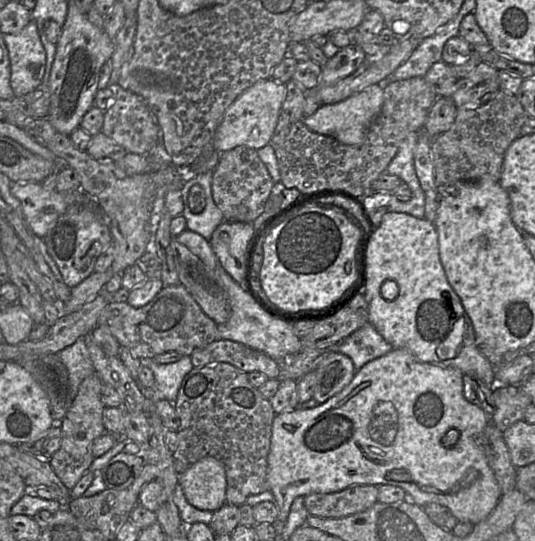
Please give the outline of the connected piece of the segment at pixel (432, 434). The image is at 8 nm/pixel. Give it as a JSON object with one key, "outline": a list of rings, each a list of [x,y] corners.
{"outline":[[[394,348],[387,354],[366,363],[356,371],[352,381],[337,395],[311,409],[293,409],[276,414],[272,424],[270,450],[267,458],[267,481],[269,491],[274,495],[278,509],[278,521],[285,524],[293,501],[299,496],[329,494],[342,491],[354,485],[393,485],[407,493],[407,499],[423,507],[429,503],[446,506],[458,522],[473,525],[486,519],[497,506],[502,493],[495,474],[487,461],[484,430],[489,414],[477,405],[470,403],[463,395],[463,372],[455,367],[438,366],[417,360],[409,351]]]}

